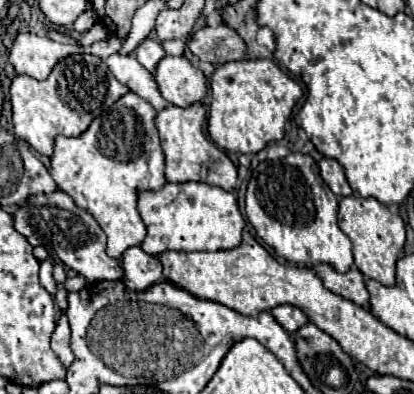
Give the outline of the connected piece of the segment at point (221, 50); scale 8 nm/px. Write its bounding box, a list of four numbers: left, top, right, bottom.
[189,25,245,65]

